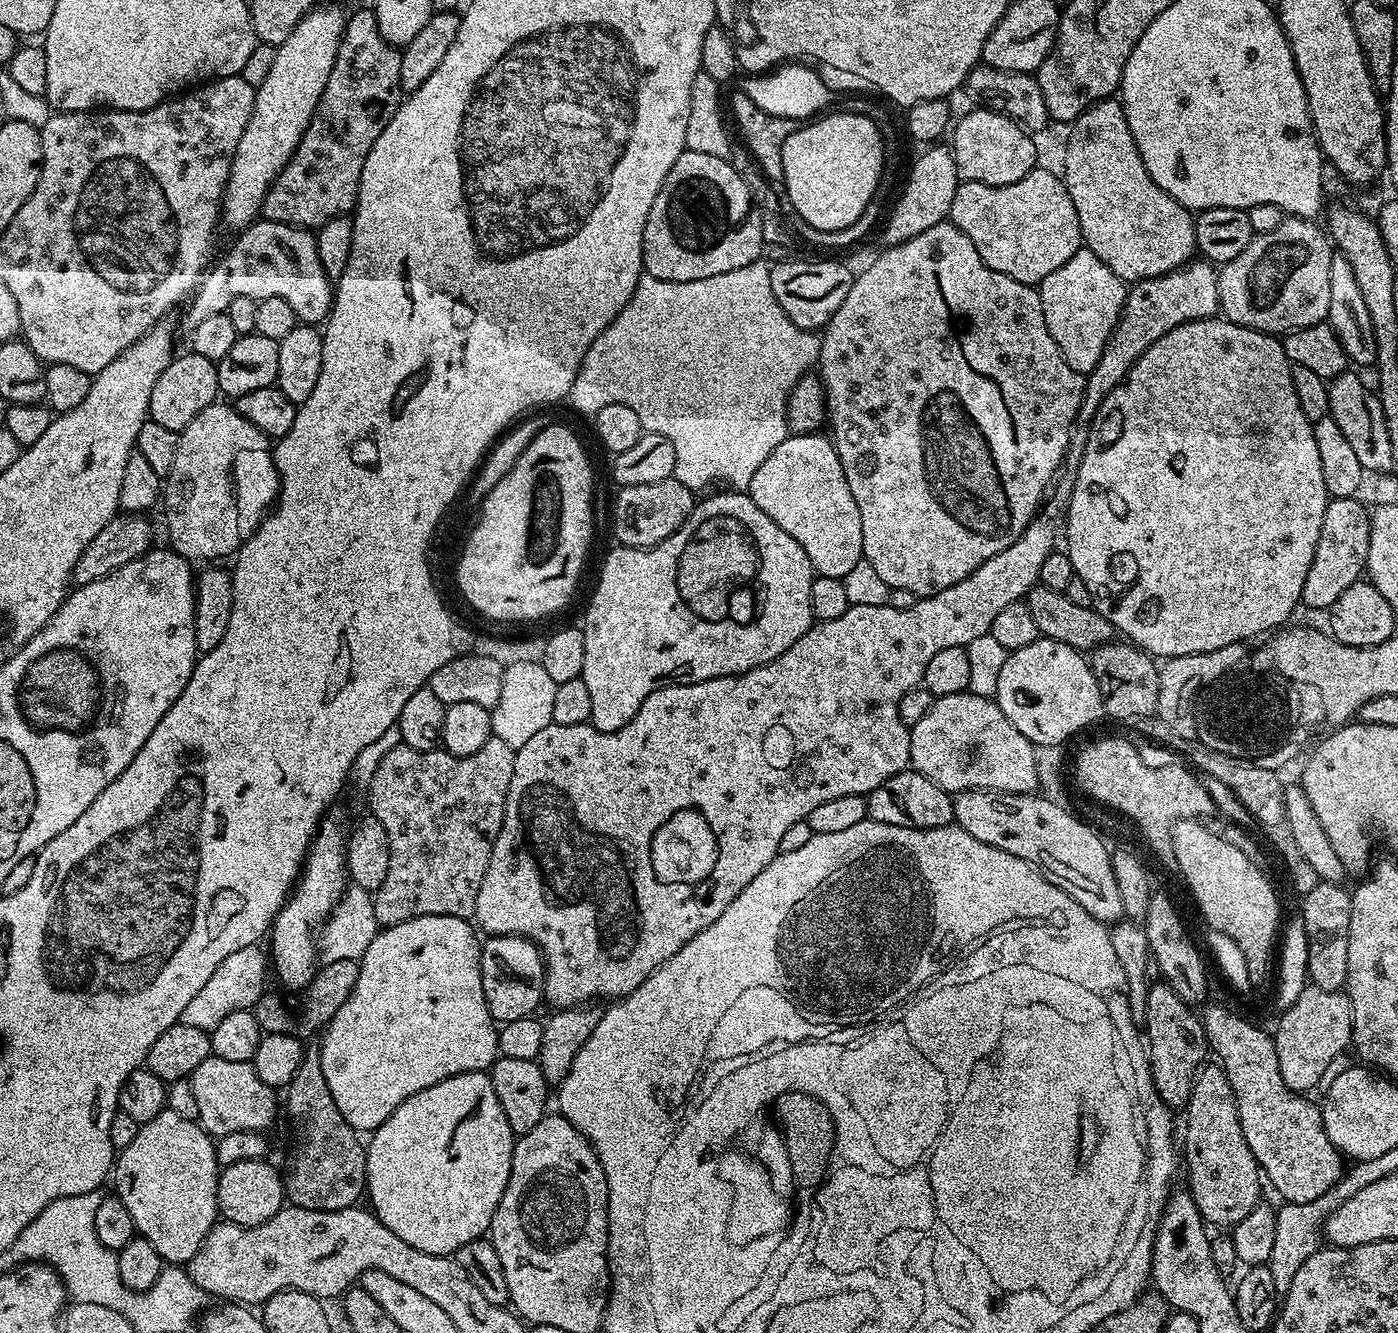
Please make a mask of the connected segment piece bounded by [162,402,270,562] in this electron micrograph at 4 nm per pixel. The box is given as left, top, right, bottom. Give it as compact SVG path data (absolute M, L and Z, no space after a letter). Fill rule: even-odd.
M217 402L206 406L206 410L202 410L202 414L198 414L198 418L184 428L174 454L174 466L170 466L162 484L162 509L164 520L168 523L168 536L172 539L171 551L189 562L220 562L223 556L231 557L239 549L242 539L238 534L236 516L216 516L216 496L220 496L220 492L212 492L212 476L216 476L216 480L227 479L226 468L237 448L266 448L269 442L269 437L253 423L246 422L246 418L242 418L242 414L238 414L231 403Z

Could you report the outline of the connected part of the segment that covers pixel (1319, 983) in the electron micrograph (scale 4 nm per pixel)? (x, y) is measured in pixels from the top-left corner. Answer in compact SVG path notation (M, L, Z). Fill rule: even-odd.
M1318 882L1314 890L1303 893L1298 914L1305 922L1308 975L1314 987L1339 992L1348 983L1348 935L1352 898L1344 884Z

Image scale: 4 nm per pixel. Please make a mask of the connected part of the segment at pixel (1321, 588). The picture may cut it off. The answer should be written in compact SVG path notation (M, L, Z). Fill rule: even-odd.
M1329 499L1322 530L1318 534L1318 546L1314 550L1314 562L1310 562L1310 570L1306 574L1306 586L1302 586L1300 604L1308 608L1327 610L1356 580L1366 572L1366 554L1370 548L1370 512L1359 504L1359 499Z

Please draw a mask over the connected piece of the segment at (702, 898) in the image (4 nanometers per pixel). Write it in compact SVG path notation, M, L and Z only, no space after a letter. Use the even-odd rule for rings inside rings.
M1203 258L1193 259L1184 267L1164 276L1135 281L1128 288L1124 312L1116 323L1106 350L1102 350L1098 366L1094 366L1094 370L1087 373L1082 406L1070 434L1062 465L1063 471L1059 473L1051 489L1050 499L1043 505L1043 514L1037 515L1035 520L1029 522L1024 533L1010 546L1006 546L1006 550L982 562L982 566L978 566L974 574L962 578L962 582L954 582L954 586L933 596L917 599L908 608L893 608L891 603L882 606L850 606L846 614L842 614L842 618L813 623L808 632L802 634L802 638L798 638L794 646L790 646L790 650L740 676L719 676L697 684L667 684L657 692L651 692L646 702L642 702L638 714L634 714L634 718L630 718L630 722L626 722L626 726L622 726L617 732L603 732L595 728L591 722L578 726L558 726L553 723L546 726L546 730L538 730L538 734L534 734L534 738L530 738L526 746L516 749L514 778L508 787L502 830L494 842L490 866L486 870L486 878L482 878L482 890L478 890L474 920L481 933L488 936L525 936L540 949L544 958L543 999L549 1004L549 1009L578 1008L589 1002L596 1002L592 1000L604 1000L607 996L623 998L638 990L638 986L642 986L642 982L646 982L646 978L650 978L650 974L657 972L666 961L674 958L674 954L678 954L678 950L682 950L686 942L690 942L699 932L706 930L706 926L718 922L726 906L730 906L730 902L734 902L734 898L738 898L738 894L742 894L742 890L746 890L746 886L750 886L750 882L754 882L754 878L758 878L758 874L762 874L762 870L770 866L770 862L781 853L780 843L789 826L794 826L794 822L807 820L810 810L822 806L822 802L830 802L830 798L842 798L846 794L867 797L869 792L882 786L882 782L894 778L894 774L909 767L912 733L909 725L904 724L898 714L898 702L902 702L902 694L906 694L906 690L917 687L923 681L926 665L930 658L934 658L934 654L939 654L941 650L947 650L950 646L963 648L974 642L974 638L989 635L995 616L1015 600L1024 600L1027 597L1028 591L1040 579L1042 561L1046 559L1046 554L1050 554L1057 547L1056 524L1048 516L1063 517L1067 513L1073 474L1082 462L1088 426L1096 417L1098 406L1102 406L1102 398L1106 398L1106 394L1110 394L1110 390L1114 390L1114 386L1118 386L1124 380L1130 366L1134 366L1136 359L1150 346L1154 346L1154 342L1158 342L1162 334L1191 320L1215 317L1219 306L1218 272Z

